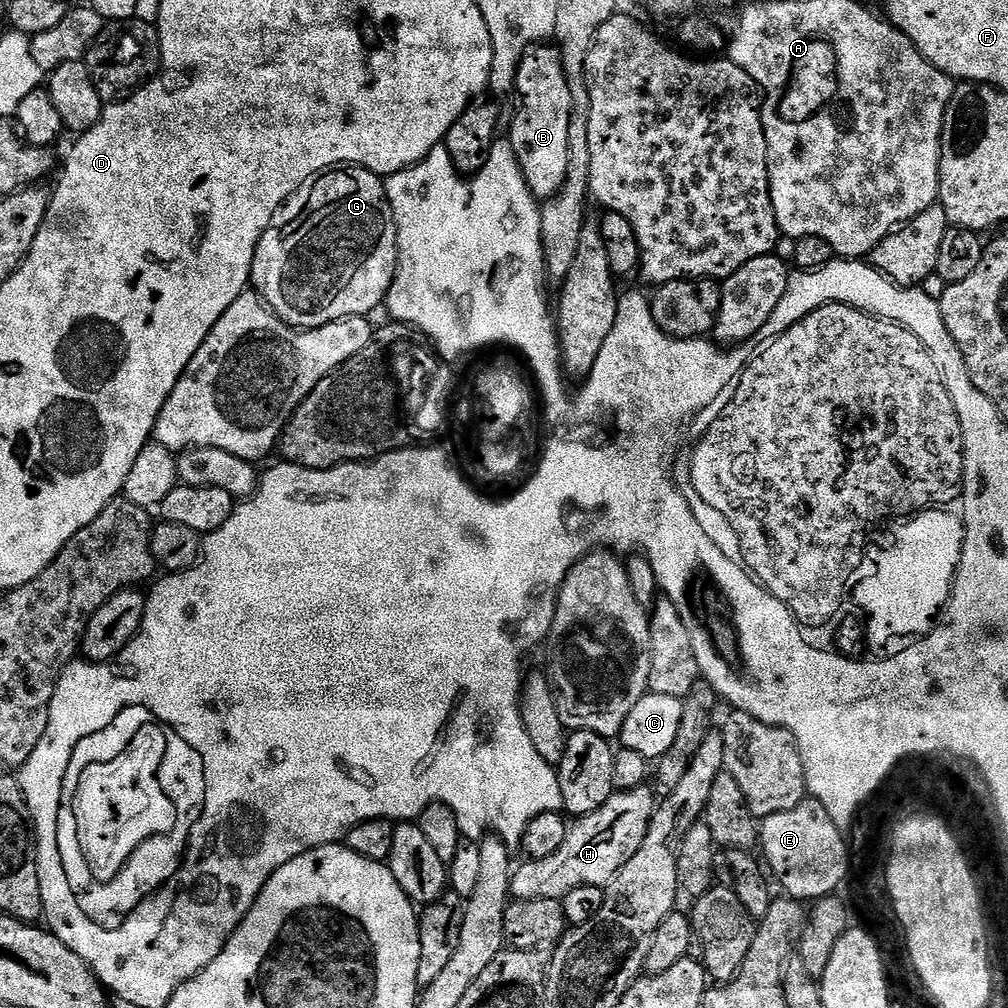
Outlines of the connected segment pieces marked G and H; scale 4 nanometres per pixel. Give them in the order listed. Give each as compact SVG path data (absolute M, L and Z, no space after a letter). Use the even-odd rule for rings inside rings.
M337 166L313 179L312 193L293 220L268 228L254 254L251 287L289 328L321 328L347 316L367 317L383 305L394 282L398 262L398 234L384 180L370 170Z
M651 787L629 792L613 791L612 797L589 816L573 819L568 825L566 842L550 858L528 860L512 874L512 896L518 900L558 900L580 884L607 886L616 879L618 870L638 854L638 846L648 833L652 814L658 803Z

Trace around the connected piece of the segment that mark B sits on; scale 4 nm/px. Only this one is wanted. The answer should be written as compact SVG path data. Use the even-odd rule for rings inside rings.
M537 46L525 54L518 66L515 95L521 96L520 109L508 128L506 139L518 158L526 186L530 186L537 201L543 202L562 190L566 170L570 167L572 95L559 47Z

